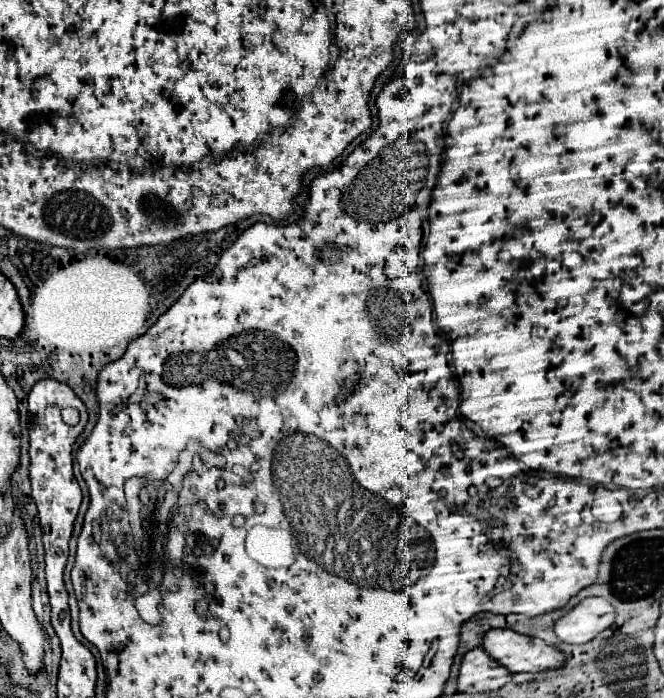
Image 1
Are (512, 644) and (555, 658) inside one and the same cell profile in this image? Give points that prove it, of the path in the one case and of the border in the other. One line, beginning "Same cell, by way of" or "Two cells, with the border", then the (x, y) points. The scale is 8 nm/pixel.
Same cell, by way of (537, 661)

